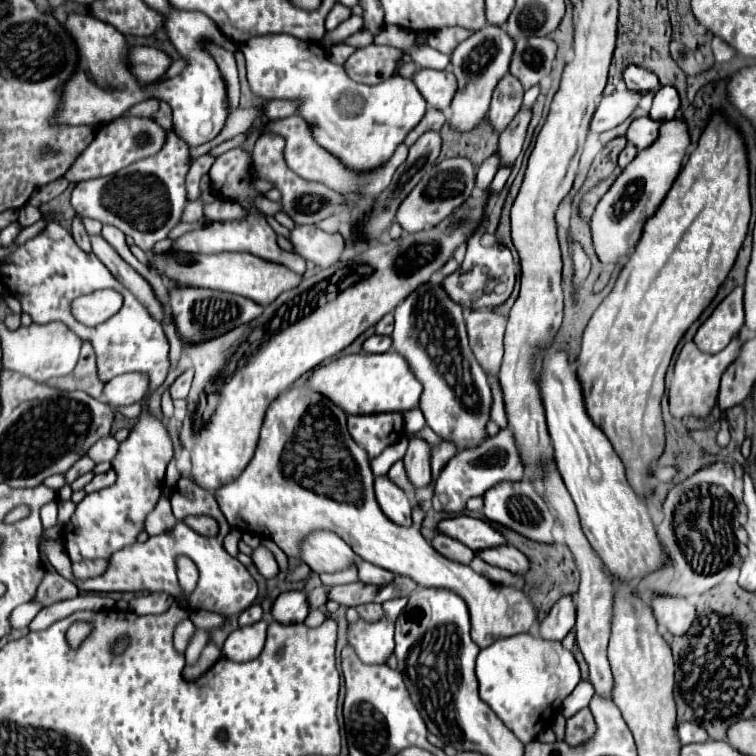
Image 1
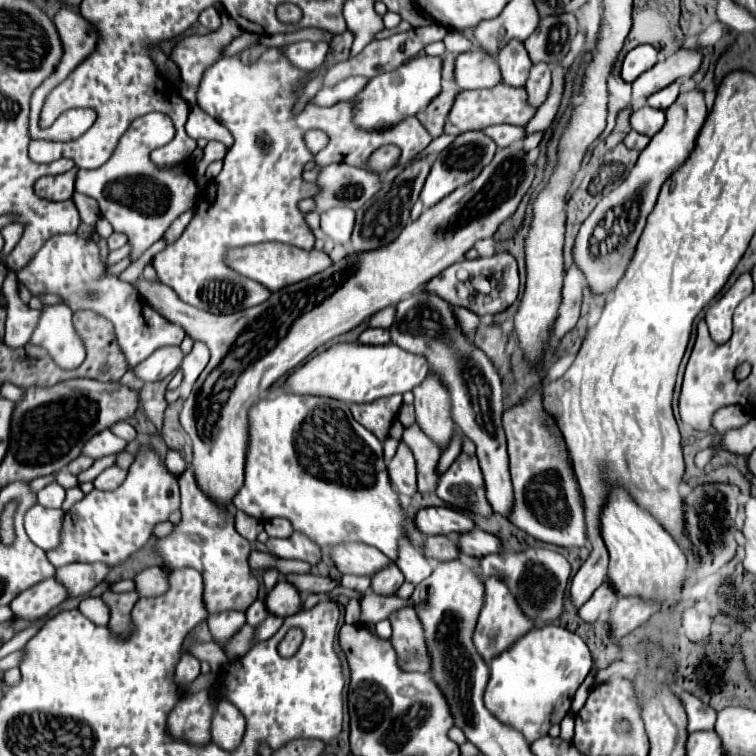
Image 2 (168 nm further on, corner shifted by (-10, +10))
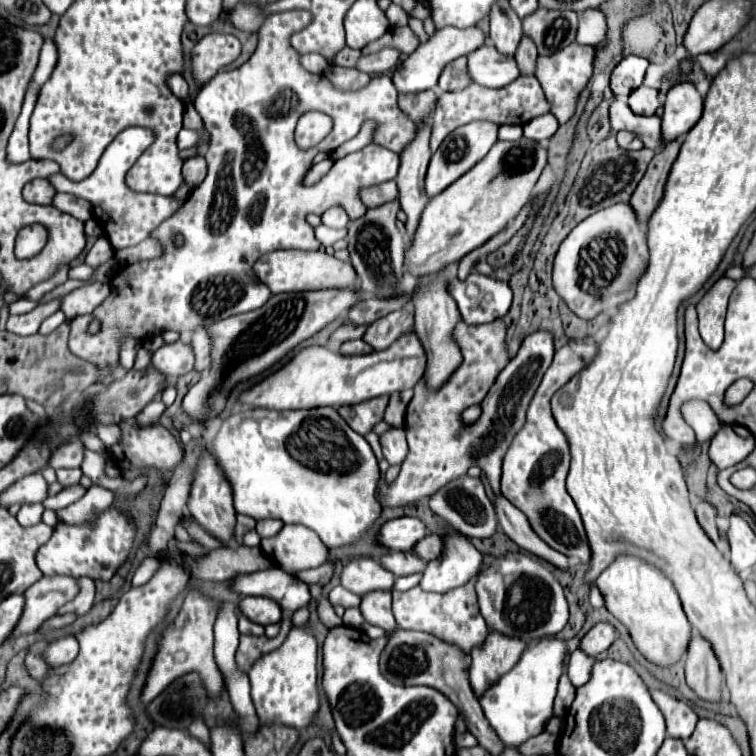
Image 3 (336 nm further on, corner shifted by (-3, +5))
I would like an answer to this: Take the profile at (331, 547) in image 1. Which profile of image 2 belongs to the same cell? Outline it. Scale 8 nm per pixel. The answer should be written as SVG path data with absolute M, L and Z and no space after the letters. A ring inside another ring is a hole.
M362 543L336 545L336 547L332 547L330 557L340 573L368 575L368 577L372 577L374 573L382 571L384 567L388 567L392 563L392 559L388 559L378 549L362 545Z

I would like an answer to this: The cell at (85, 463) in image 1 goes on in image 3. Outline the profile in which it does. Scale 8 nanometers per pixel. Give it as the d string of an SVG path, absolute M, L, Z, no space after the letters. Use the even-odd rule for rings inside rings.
M75 468L75 470L57 470L57 480L59 480L59 484L63 484L65 488L71 486L71 484L79 484L81 476L83 476L83 474L81 474L79 468Z

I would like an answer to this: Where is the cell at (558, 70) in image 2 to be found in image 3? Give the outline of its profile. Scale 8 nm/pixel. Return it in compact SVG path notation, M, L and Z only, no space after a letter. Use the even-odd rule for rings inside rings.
M571 44L551 56L539 56L537 58L537 72L535 78L541 82L543 92L551 104L551 114L559 120L559 124L565 124L573 112L575 112L575 102L579 92L585 88L589 76L591 76L591 62L593 62L595 48L593 46L581 46L581 44Z

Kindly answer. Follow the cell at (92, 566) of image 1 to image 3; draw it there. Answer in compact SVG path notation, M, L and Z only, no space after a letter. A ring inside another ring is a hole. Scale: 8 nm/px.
M43 576L25 592L25 610L11 636L39 630L39 626L57 614L57 610L79 594L79 582L73 576Z

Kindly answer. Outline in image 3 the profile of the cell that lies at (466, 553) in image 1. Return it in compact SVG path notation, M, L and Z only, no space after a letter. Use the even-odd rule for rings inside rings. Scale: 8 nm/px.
M413 550L409 552L389 552L381 558L381 564L391 570L395 576L407 576L407 574L417 574L423 572L427 562L423 562L423 558L419 558L419 554L415 554Z

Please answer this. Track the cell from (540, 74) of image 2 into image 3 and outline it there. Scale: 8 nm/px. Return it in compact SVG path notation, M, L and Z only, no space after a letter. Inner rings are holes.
M521 38L519 50L515 52L515 62L519 64L521 76L535 76L535 60L537 60L537 48L529 38Z

